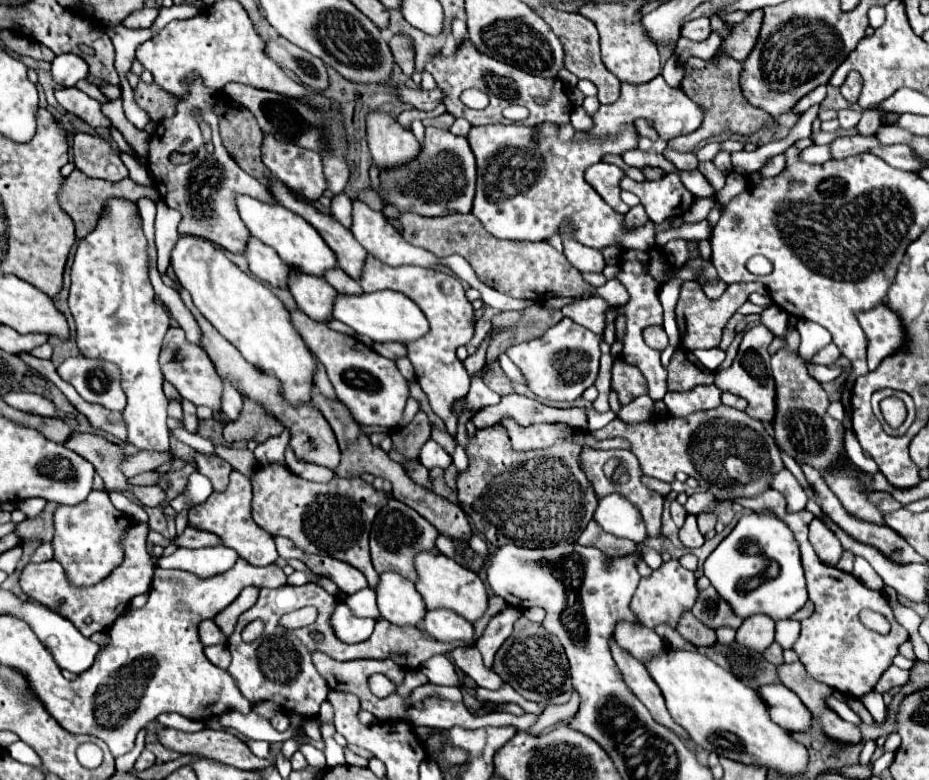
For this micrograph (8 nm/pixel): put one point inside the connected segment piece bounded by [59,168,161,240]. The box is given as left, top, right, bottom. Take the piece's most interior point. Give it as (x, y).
(83, 198)

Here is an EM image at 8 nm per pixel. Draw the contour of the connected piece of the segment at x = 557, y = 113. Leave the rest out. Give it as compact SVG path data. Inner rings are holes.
M465 38L455 52L445 58L443 54L435 54L427 64L425 64L425 72L429 72L437 86L443 92L443 104L447 108L447 112L451 112L455 118L465 118L469 120L473 126L479 124L509 124L509 120L503 118L503 108L509 104L521 104L529 110L529 116L525 118L525 126L535 126L541 122L555 122L555 124L565 124L569 122L569 112L571 112L571 104L569 104L569 96L567 96L567 86L561 86L559 78L541 78L541 76L533 76L527 74L515 66L509 66L505 62L499 62L495 58L489 58L487 54L481 54L473 42L469 42L469 38ZM467 88L477 88L481 92L485 92L491 98L491 104L485 112L475 112L471 108L467 108L459 96L463 90ZM537 98L543 98L545 104L537 104Z

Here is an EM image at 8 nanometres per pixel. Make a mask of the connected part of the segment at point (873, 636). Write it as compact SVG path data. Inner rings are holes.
M769 488L765 490L765 494L757 494L751 498L733 498L733 502L741 504L743 508L751 512L771 512L779 516L783 522L787 522L795 540L799 542L809 600L815 604L815 612L807 620L801 622L801 632L799 632L797 642L793 644L793 650L799 656L801 664L805 666L807 674L813 680L823 682L829 688L839 690L841 694L847 694L847 696L861 698L867 692L871 692L877 680L881 678L881 674L891 666L893 658L899 654L899 646L909 638L907 630L895 620L887 598L881 592L863 586L855 576L823 564L807 540L807 528L815 516L809 510L789 512L785 496L779 494L777 490ZM863 608L881 612L889 620L891 632L887 636L881 636L873 630L867 630L859 622L859 612Z

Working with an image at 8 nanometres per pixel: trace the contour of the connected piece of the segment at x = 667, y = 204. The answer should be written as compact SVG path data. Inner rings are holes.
M669 172L653 182L635 182L623 176L619 186L621 190L633 192L641 200L649 220L653 220L655 224L681 216L681 210L689 210L689 206L693 204L691 192L683 186L681 178L675 172Z

